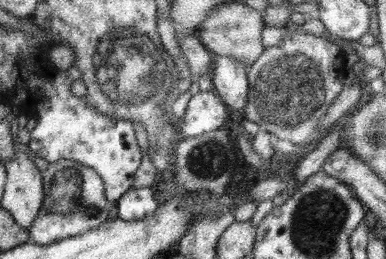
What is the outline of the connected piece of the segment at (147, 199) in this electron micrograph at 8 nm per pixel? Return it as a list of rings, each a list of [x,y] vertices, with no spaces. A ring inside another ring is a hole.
[[[132,188],[114,204],[118,209],[117,216],[122,220],[142,220],[152,216],[159,205],[157,190],[153,188]]]

